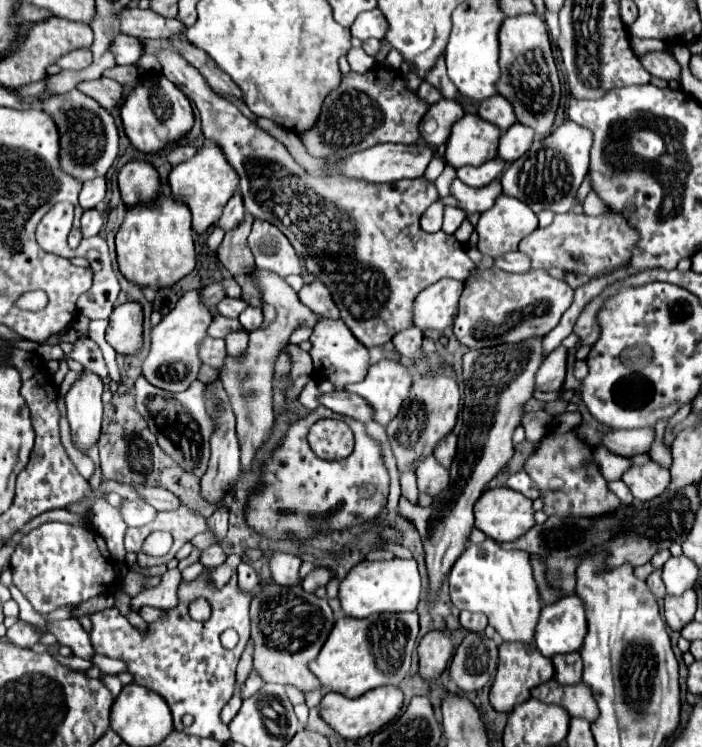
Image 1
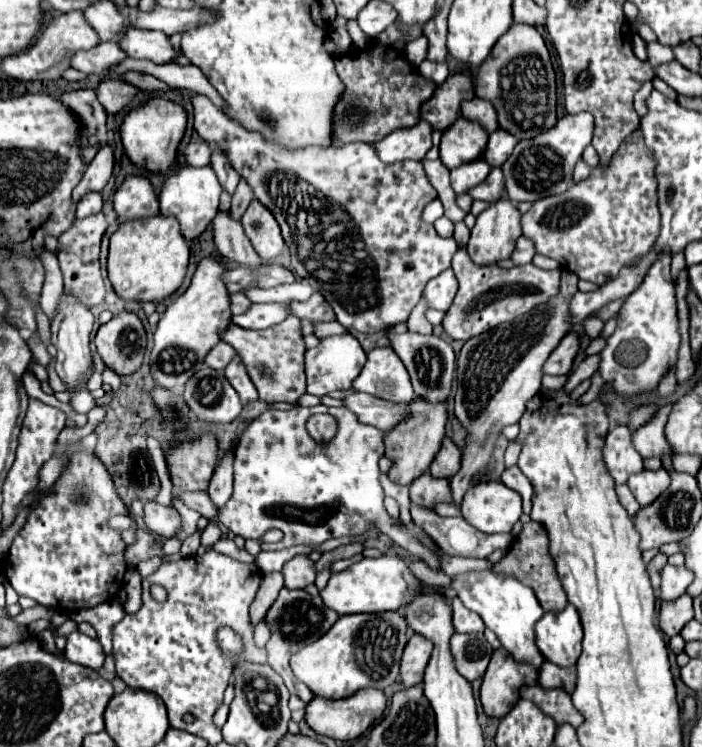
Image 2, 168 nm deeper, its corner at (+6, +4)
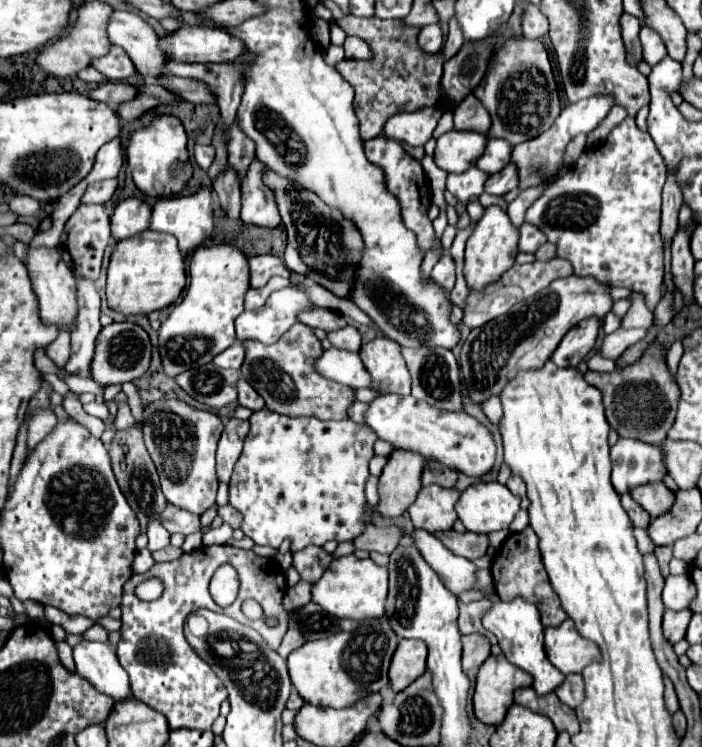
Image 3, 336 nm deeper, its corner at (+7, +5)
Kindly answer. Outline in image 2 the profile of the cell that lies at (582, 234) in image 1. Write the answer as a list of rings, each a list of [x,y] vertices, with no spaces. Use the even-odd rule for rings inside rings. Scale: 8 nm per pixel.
[[[634,129],[634,131],[622,141],[622,145],[620,145],[618,151],[612,155],[612,159],[610,159],[610,163],[608,163],[606,167],[596,165],[596,167],[590,171],[590,177],[588,177],[588,179],[582,179],[582,181],[578,181],[578,183],[572,183],[572,187],[566,189],[566,191],[560,193],[560,195],[544,197],[544,199],[538,199],[536,203],[532,203],[530,211],[526,211],[526,213],[522,215],[522,231],[524,231],[526,237],[530,237],[530,239],[536,243],[536,251],[538,251],[538,253],[556,259],[562,269],[570,269],[572,273],[576,273],[576,275],[578,275],[580,279],[584,279],[584,281],[592,281],[592,283],[596,283],[596,285],[604,285],[606,281],[612,281],[614,277],[618,277],[620,269],[624,269],[624,267],[628,267],[632,261],[638,261],[638,259],[642,259],[644,255],[648,255],[648,253],[654,249],[654,245],[656,245],[656,239],[658,239],[658,233],[660,233],[660,211],[658,211],[656,173],[654,173],[654,169],[656,169],[654,153],[650,153],[650,149],[646,147],[644,137],[642,137],[642,131],[640,131],[640,129]]]

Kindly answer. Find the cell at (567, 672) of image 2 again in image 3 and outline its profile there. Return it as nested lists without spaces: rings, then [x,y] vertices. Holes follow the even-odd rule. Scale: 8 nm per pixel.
[[[567,674],[563,684],[557,686],[555,694],[559,696],[559,700],[571,708],[577,708],[583,698],[585,698],[585,690],[583,690],[583,678],[581,674]]]

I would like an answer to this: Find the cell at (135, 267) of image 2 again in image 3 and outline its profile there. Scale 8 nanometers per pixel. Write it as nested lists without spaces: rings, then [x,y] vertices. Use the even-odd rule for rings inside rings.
[[[145,230],[129,240],[119,240],[111,250],[107,268],[107,304],[125,316],[149,314],[175,304],[185,284],[185,254],[179,250],[173,234]]]

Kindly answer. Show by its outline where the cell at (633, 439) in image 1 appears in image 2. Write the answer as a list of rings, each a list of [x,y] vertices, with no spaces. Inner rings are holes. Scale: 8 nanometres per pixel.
[[[671,403],[665,404],[652,421],[648,421],[644,427],[632,433],[634,445],[642,457],[664,457],[664,455],[674,457],[676,455],[664,435],[664,425],[666,425],[666,419],[672,407]]]

